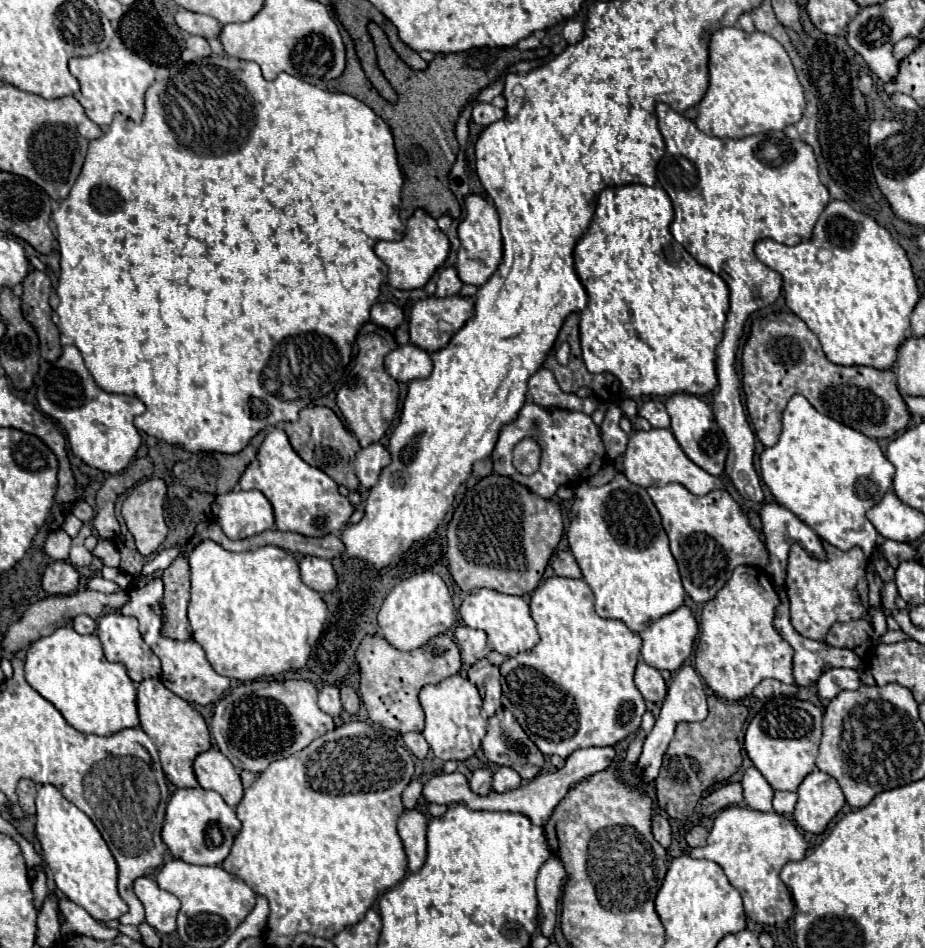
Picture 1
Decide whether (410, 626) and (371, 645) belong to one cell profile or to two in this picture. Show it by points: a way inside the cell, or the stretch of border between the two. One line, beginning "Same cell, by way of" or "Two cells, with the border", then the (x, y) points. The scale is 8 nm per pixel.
Two cells, with the border (379, 633), (393, 647), (405, 651), (420, 648), (420, 646), (424, 646), (424, 644), (428, 643), (428, 640), (436, 636)

